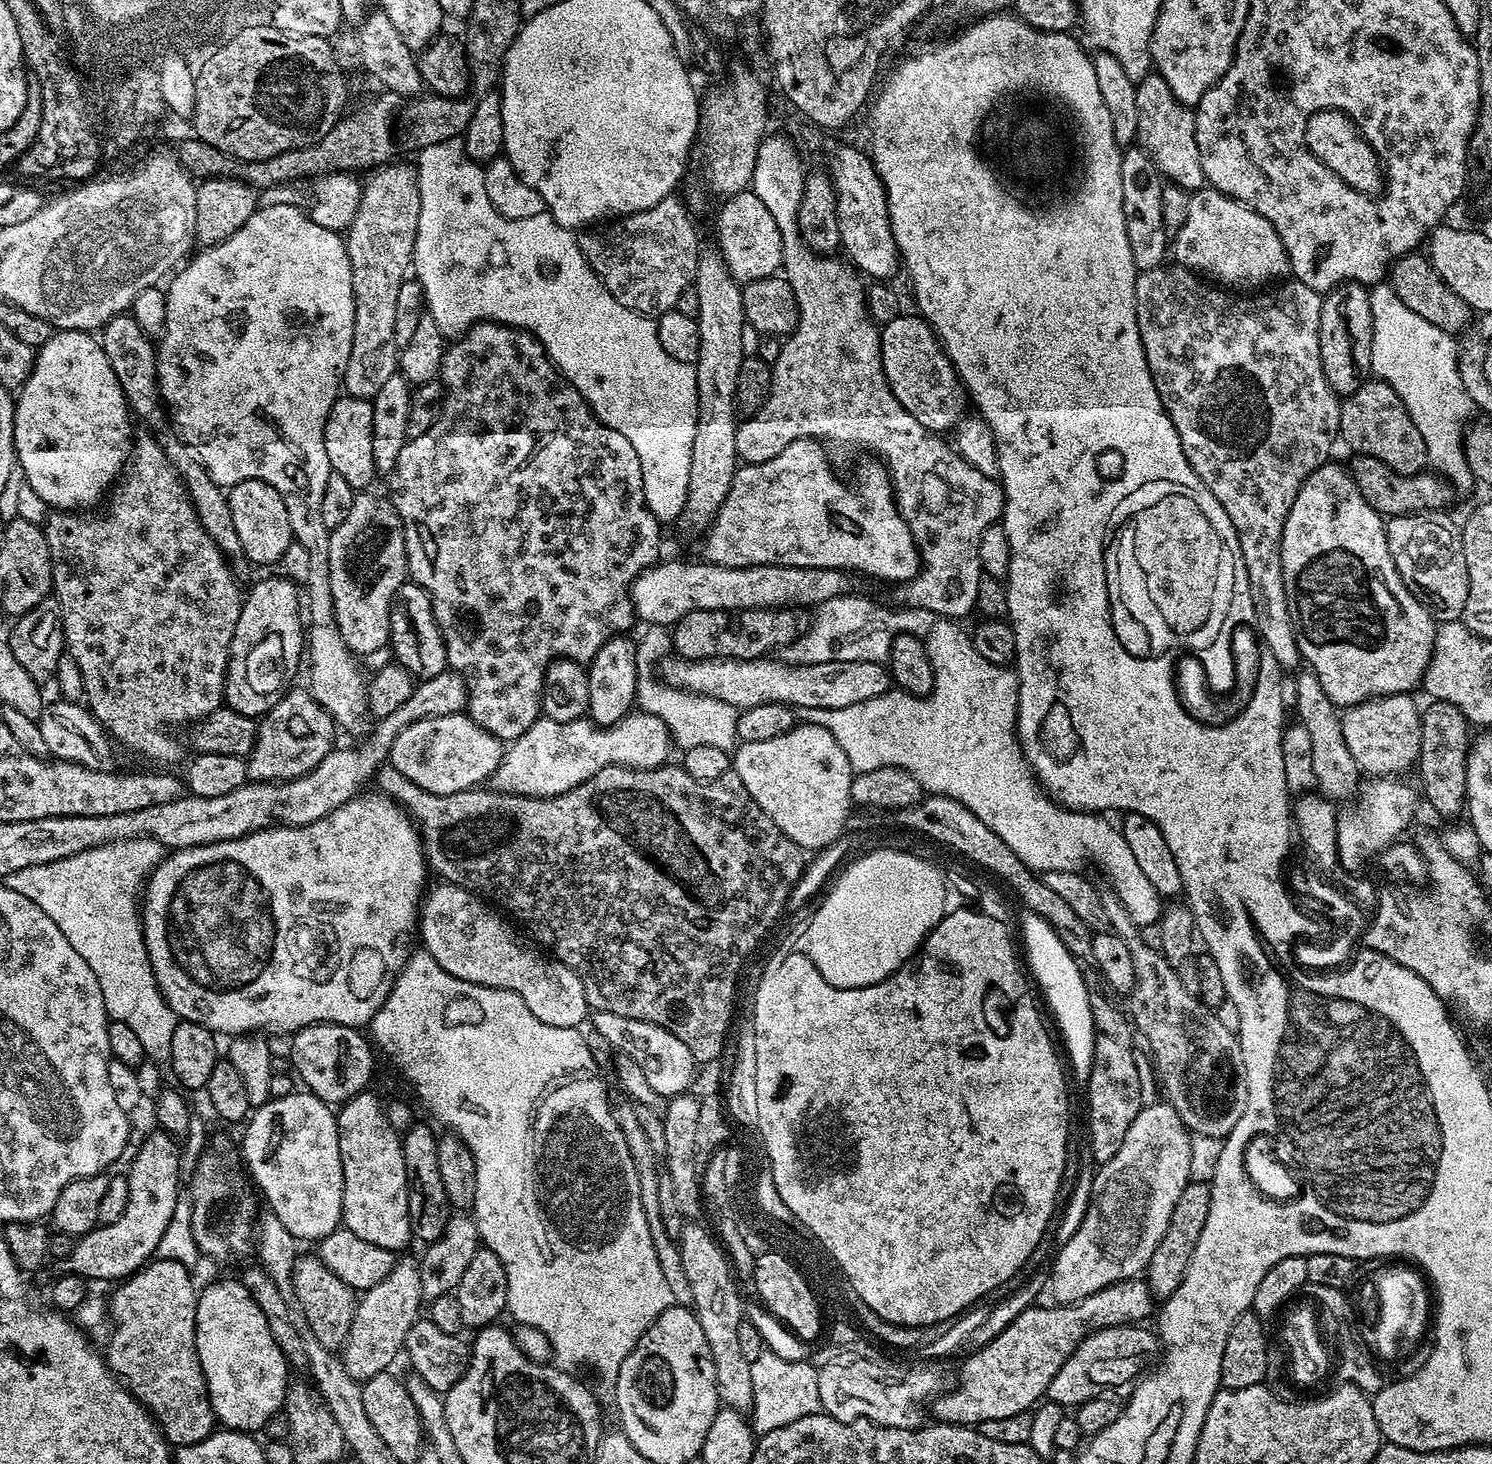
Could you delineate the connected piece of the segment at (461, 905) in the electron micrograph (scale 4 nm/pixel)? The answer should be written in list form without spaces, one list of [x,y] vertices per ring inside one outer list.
[[[447,882],[437,885],[437,888],[429,887],[423,897],[418,936],[421,941],[424,939],[423,951],[429,952],[442,970],[471,984],[518,994],[518,998],[530,1006],[530,1014],[550,1026],[580,1028],[583,1020],[585,1023],[589,1019],[588,999],[572,968],[541,954],[535,947],[527,948],[512,933],[513,925],[475,892]]]

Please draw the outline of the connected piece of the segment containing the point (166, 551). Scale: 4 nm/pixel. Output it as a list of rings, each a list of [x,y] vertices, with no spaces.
[[[147,434],[148,436],[137,435],[135,437],[132,454],[128,458],[126,471],[123,473],[122,479],[111,489],[110,495],[107,497],[106,504],[109,508],[105,510],[104,516],[100,516],[97,520],[87,520],[87,515],[73,514],[68,510],[52,510],[47,514],[48,521],[43,521],[42,527],[44,529],[44,537],[46,538],[46,546],[50,546],[50,558],[52,559],[52,586],[54,589],[55,599],[58,601],[60,609],[60,618],[64,621],[64,643],[66,645],[67,655],[72,656],[74,662],[77,663],[78,670],[81,671],[82,682],[84,683],[84,695],[86,697],[87,707],[90,709],[93,716],[96,717],[97,722],[104,727],[104,731],[111,734],[117,741],[121,740],[128,748],[133,748],[140,756],[145,756],[148,760],[157,760],[157,765],[172,766],[176,759],[180,756],[180,744],[167,732],[167,728],[171,724],[188,724],[199,722],[204,717],[209,716],[210,713],[215,712],[217,708],[221,707],[224,698],[224,675],[228,669],[228,657],[230,656],[230,646],[234,638],[234,626],[238,626],[238,618],[240,617],[240,605],[242,603],[242,588],[236,585],[236,576],[232,573],[233,565],[230,563],[229,557],[220,551],[220,547],[213,542],[210,534],[206,534],[206,530],[202,526],[202,522],[198,518],[198,514],[192,505],[192,499],[188,497],[188,492],[184,488],[184,481],[181,480],[180,475],[177,474],[175,466],[168,461],[166,454],[162,450],[160,441],[156,439],[155,435]]]

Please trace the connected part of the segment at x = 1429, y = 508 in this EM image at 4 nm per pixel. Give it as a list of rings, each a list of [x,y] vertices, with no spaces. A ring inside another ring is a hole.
[[[1353,455],[1351,459],[1350,471],[1362,498],[1366,498],[1368,505],[1379,512],[1381,517],[1401,516],[1411,512],[1434,512],[1449,507],[1447,504],[1452,500],[1453,489],[1447,480],[1431,471],[1419,472],[1417,476],[1403,476],[1390,470],[1386,462],[1378,462],[1378,458]]]

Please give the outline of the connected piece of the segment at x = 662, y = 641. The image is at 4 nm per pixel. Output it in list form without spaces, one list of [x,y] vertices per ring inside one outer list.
[[[652,624],[645,627],[646,631],[638,639],[635,652],[635,664],[638,670],[638,682],[636,683],[636,701],[637,707],[651,716],[658,717],[667,726],[669,735],[673,743],[680,744],[684,736],[697,735],[698,728],[692,725],[692,719],[697,719],[698,708],[696,704],[703,703],[704,698],[700,693],[682,691],[678,688],[672,688],[659,680],[657,668],[661,659],[671,647],[671,633],[665,625]]]

